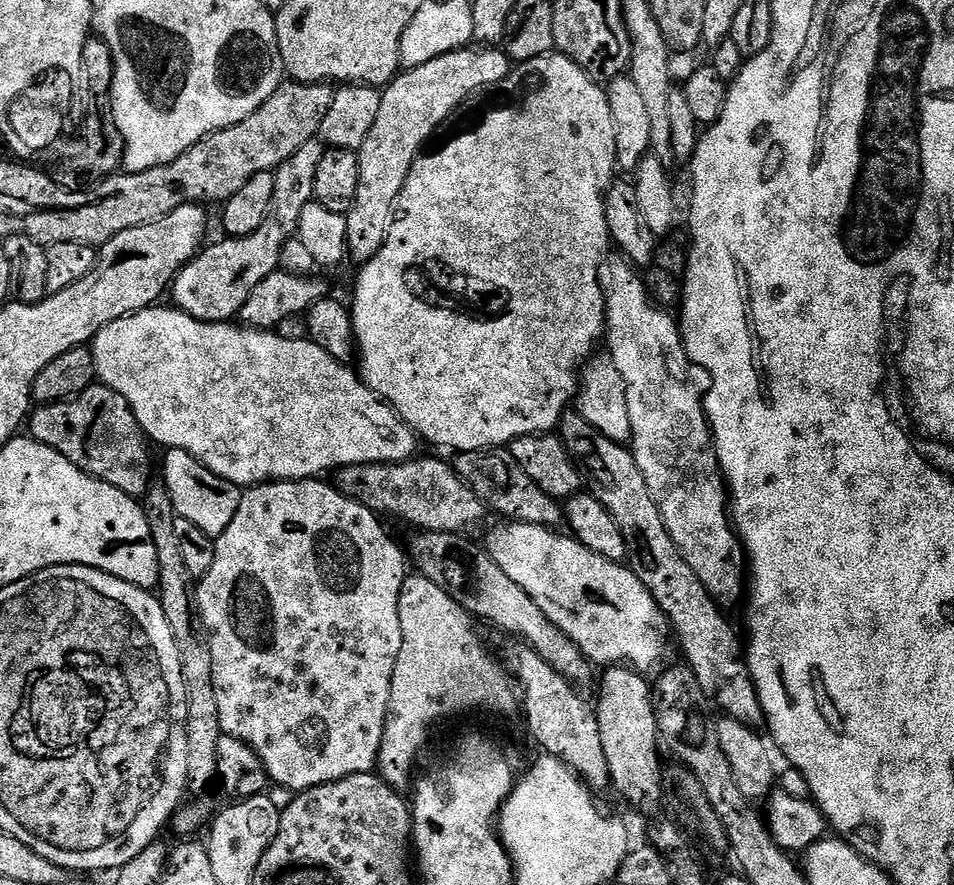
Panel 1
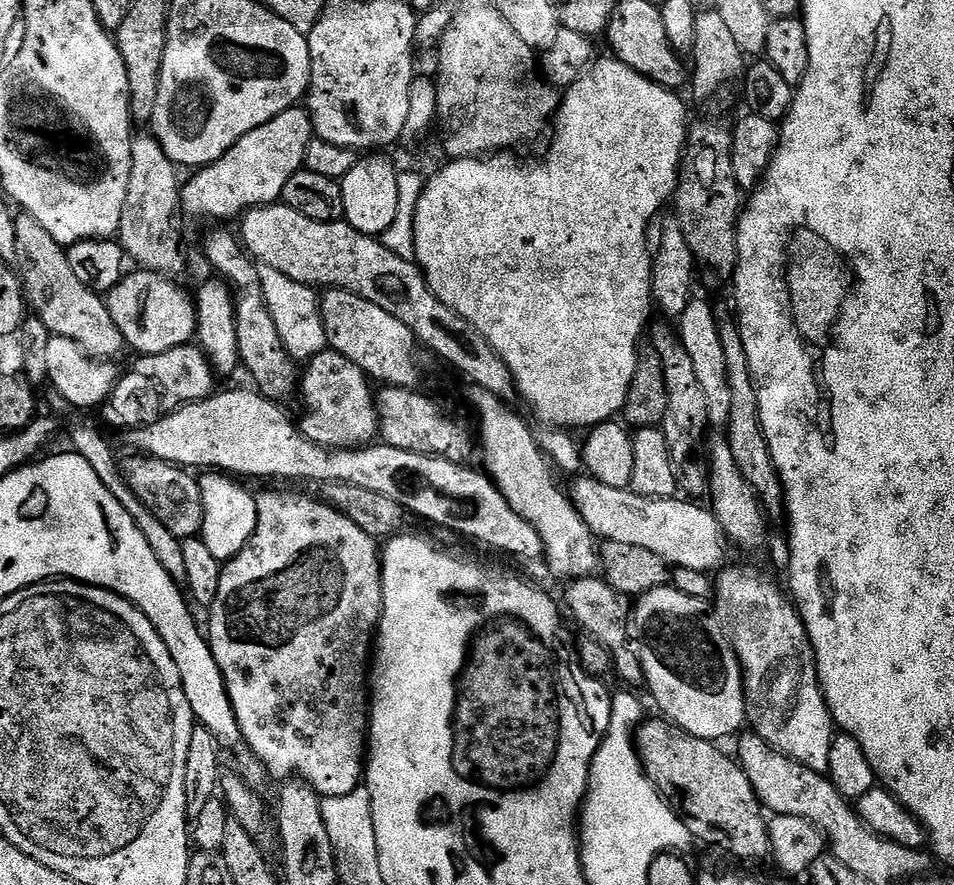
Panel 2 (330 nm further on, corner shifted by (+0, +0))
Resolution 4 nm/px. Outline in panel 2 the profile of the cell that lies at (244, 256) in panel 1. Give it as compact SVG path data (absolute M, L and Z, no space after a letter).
M129 271L106 296L110 318L123 334L125 345L137 348L140 356L153 356L189 343L196 335L196 302L190 292L188 296L175 279L158 272L135 271Z

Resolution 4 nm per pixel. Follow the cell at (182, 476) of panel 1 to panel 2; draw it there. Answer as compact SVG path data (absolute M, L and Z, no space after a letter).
M208 470L199 477L202 490L204 521L200 527L200 539L206 542L206 550L214 554L217 562L233 560L251 542L258 522L256 496L243 488L239 479L216 470Z

